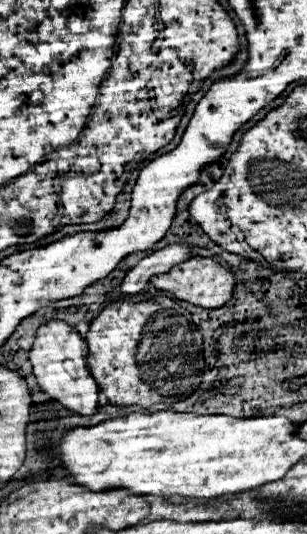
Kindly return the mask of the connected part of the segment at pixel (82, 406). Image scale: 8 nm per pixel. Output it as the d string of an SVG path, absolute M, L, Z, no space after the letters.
M52 320L38 328L34 348L30 350L30 362L38 386L52 400L60 402L66 410L80 416L92 416L98 410L98 384L94 382L90 368L86 366L86 358L88 358L86 340L66 322Z

